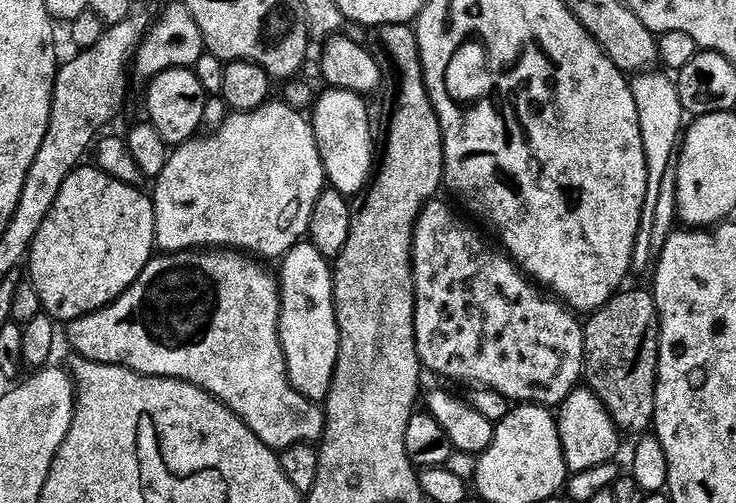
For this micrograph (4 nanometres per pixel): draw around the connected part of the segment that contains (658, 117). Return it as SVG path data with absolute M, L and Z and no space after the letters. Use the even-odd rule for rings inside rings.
M645 70L633 75L630 80L630 87L634 94L634 106L638 110L644 157L648 167L646 198L640 215L641 233L634 244L634 254L637 259L653 255L654 244L652 248L652 236L648 232L652 232L656 228L656 215L660 212L660 195L664 192L664 175L667 172L669 175L670 169L673 167L674 157L677 155L678 145L682 140L682 129L686 124L686 113L676 89L675 79L671 75L663 76L662 73L656 71Z

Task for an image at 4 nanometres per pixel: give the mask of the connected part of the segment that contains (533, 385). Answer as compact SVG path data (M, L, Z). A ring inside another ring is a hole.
M433 198L421 207L420 215L416 217L412 233L412 255L410 257L410 280L414 285L414 335L416 337L416 354L425 369L437 372L448 380L457 380L460 384L473 384L476 388L489 388L508 400L516 400L520 404L538 404L541 406L559 406L564 399L578 387L584 371L584 328L575 320L573 313L559 299L545 294L525 273L516 267L515 263L503 251L491 248L480 241L480 236L468 224L463 224L452 213L448 204L443 204L440 198Z

